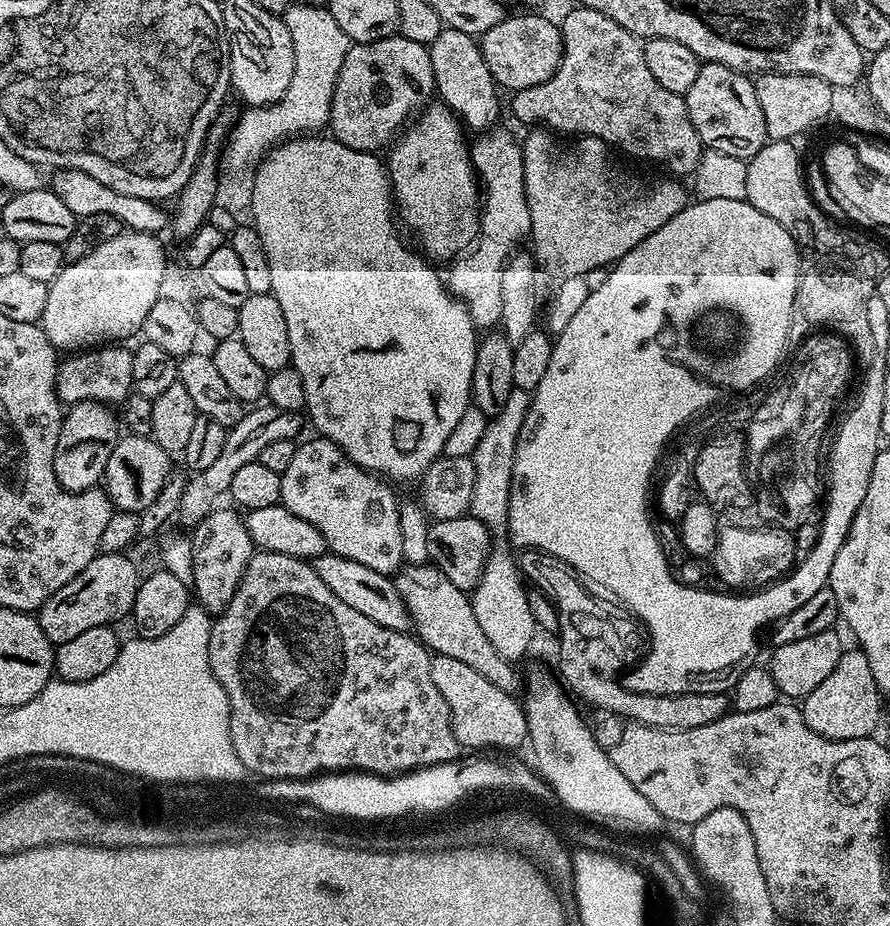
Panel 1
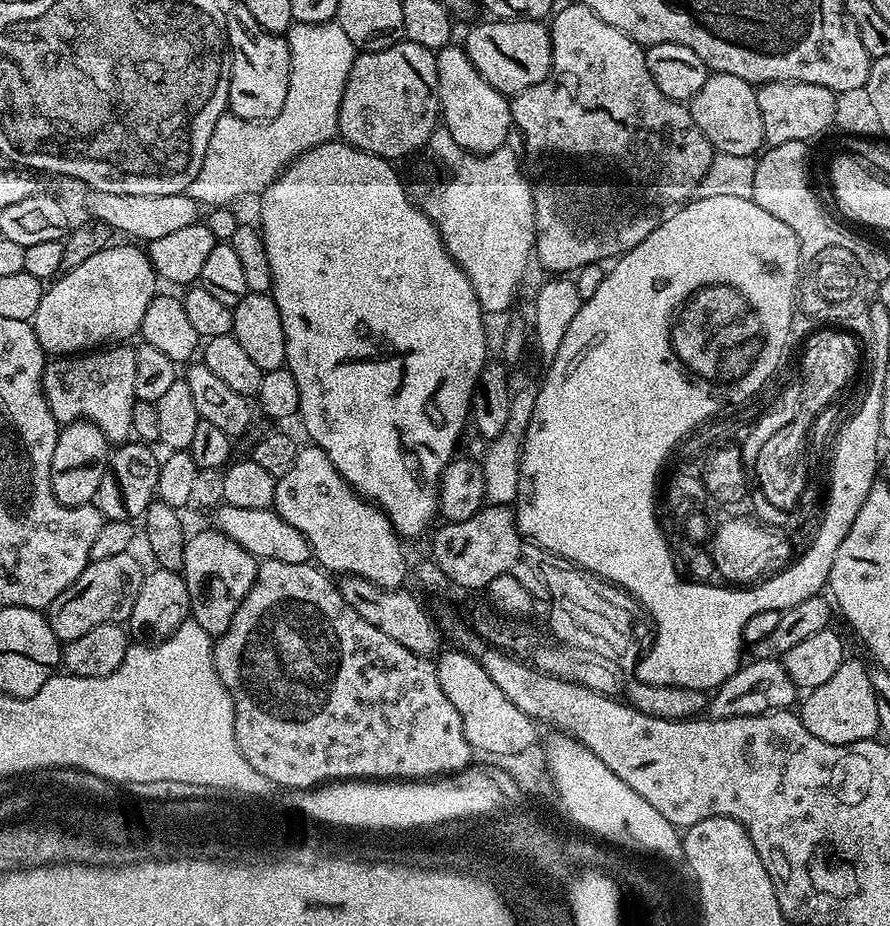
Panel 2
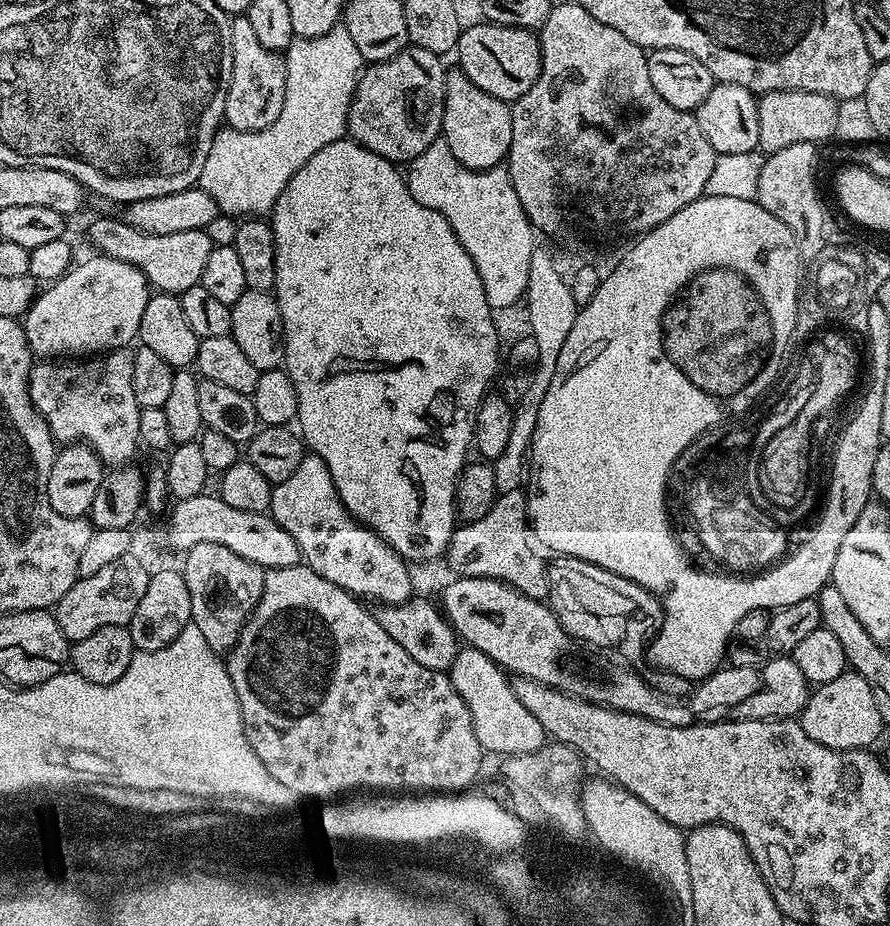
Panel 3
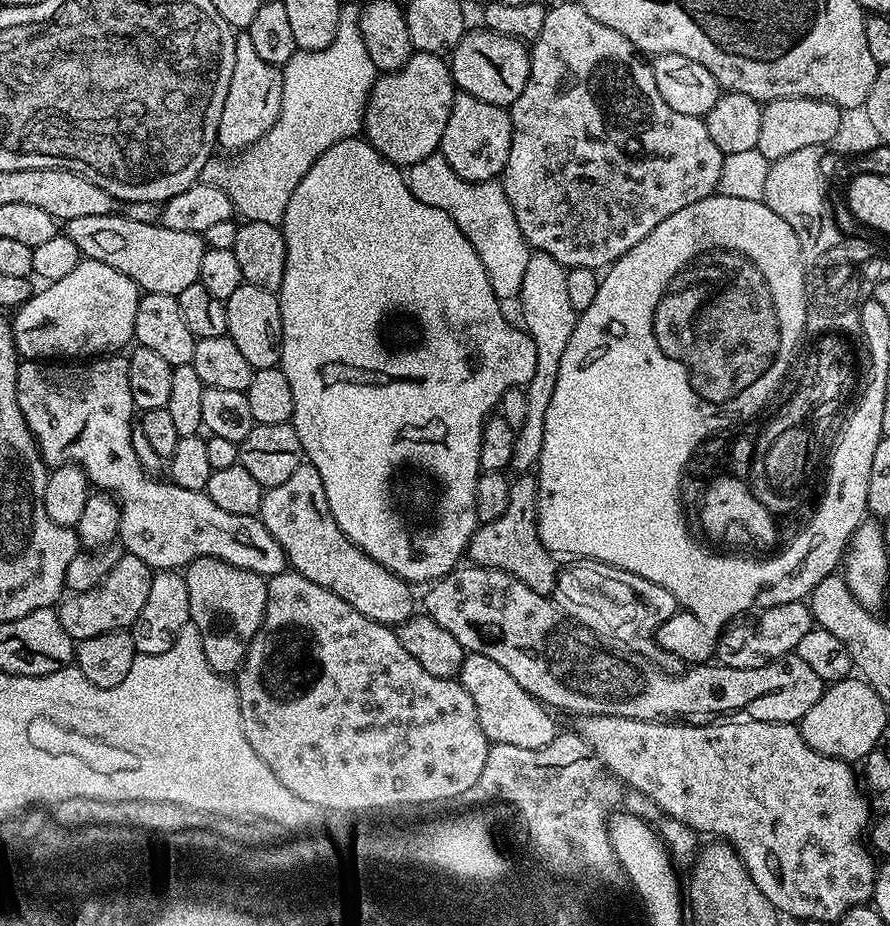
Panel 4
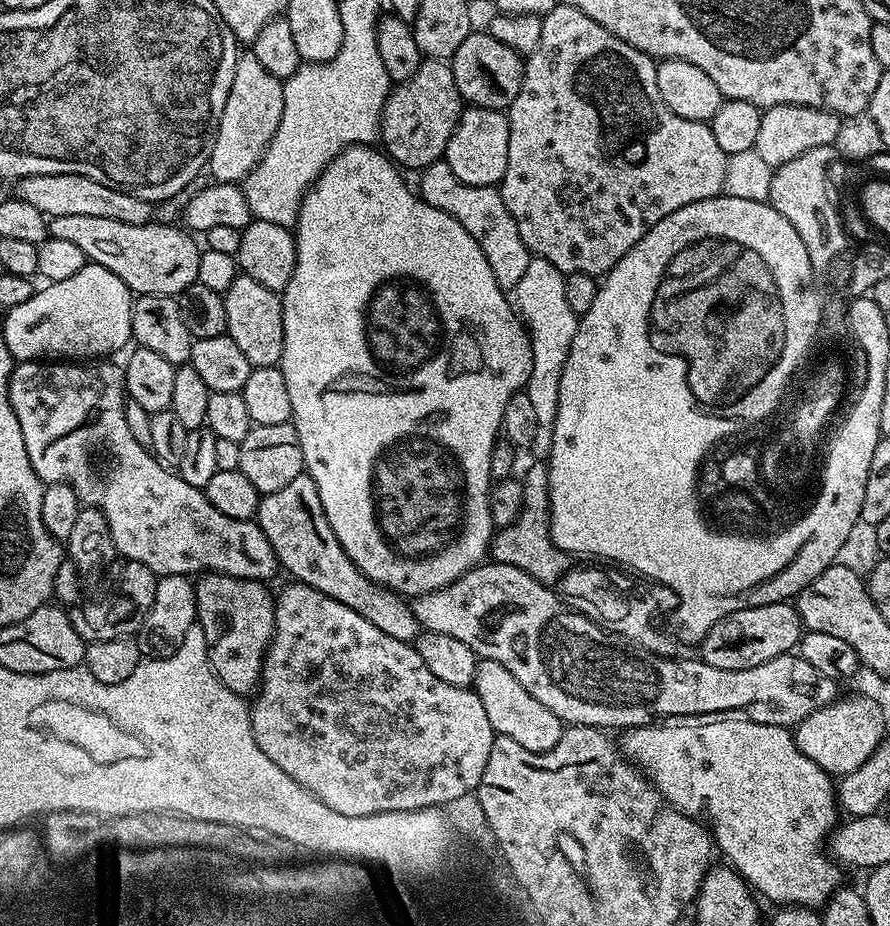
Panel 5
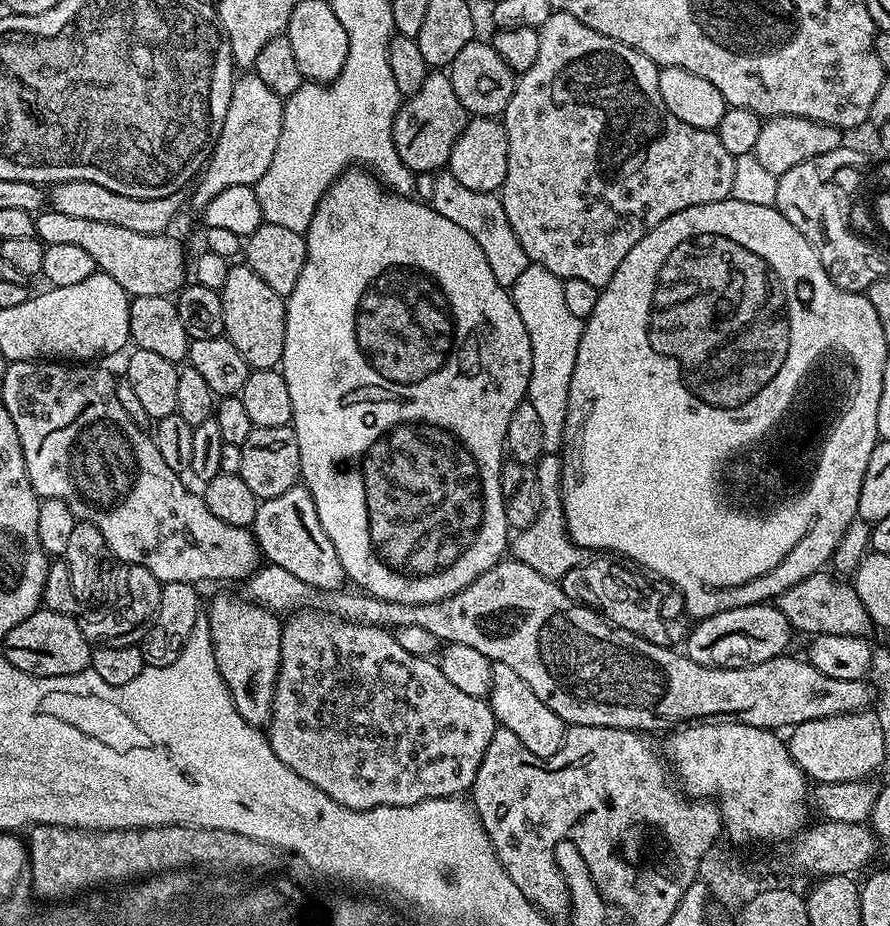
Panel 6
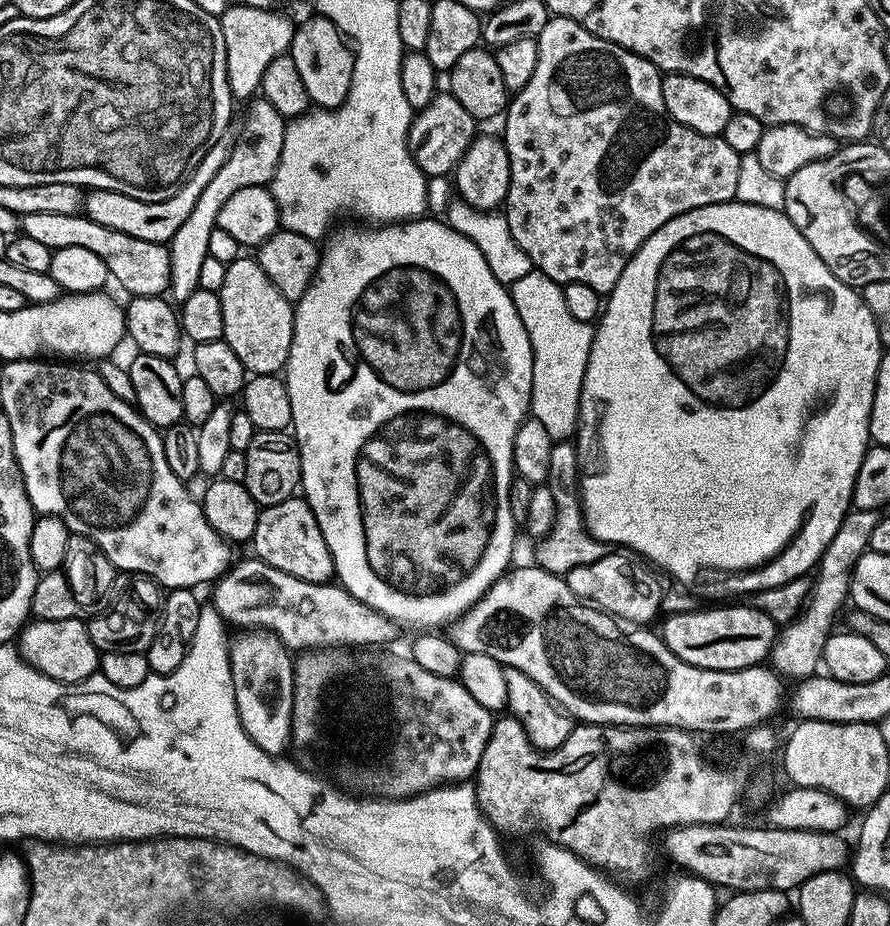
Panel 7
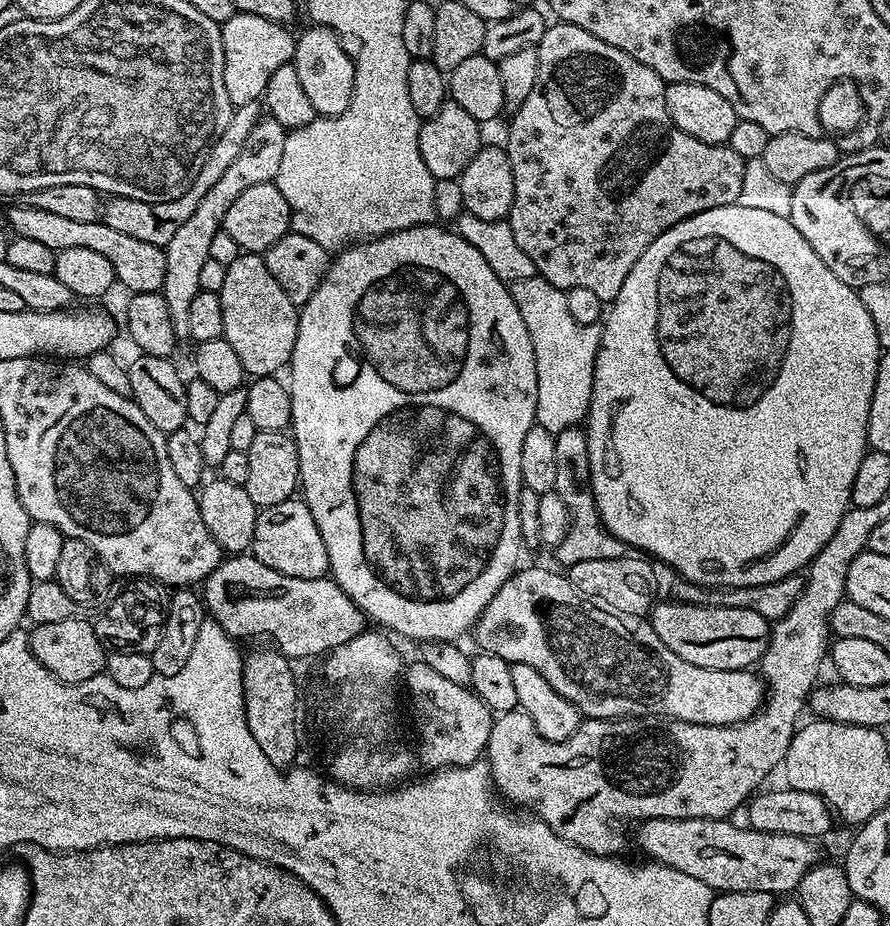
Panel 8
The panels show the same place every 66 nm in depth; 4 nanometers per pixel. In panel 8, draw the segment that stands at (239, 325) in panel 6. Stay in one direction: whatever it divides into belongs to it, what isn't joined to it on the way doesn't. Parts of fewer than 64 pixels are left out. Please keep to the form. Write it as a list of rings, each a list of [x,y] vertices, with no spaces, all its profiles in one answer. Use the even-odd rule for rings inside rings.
[[[242,254],[234,258],[234,262],[226,265],[226,282],[222,282],[220,291],[222,302],[222,326],[224,327],[223,340],[230,342],[234,354],[242,361],[245,373],[249,377],[259,378],[261,376],[276,376],[279,368],[289,367],[294,354],[294,342],[298,338],[298,315],[297,305],[286,298],[282,286],[274,282],[270,270],[266,270],[266,262],[260,254]]]

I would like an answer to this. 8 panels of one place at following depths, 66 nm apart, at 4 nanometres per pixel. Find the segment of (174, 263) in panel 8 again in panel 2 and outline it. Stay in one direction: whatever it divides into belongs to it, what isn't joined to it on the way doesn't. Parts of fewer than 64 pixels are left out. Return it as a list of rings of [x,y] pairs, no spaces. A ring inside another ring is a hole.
[[[242,2],[226,12],[228,27],[228,50],[232,53],[230,62],[230,90],[228,108],[231,115],[243,120],[265,121],[274,118],[286,102],[286,90],[290,86],[290,50],[287,39],[275,32],[262,30],[258,18],[246,10]]]

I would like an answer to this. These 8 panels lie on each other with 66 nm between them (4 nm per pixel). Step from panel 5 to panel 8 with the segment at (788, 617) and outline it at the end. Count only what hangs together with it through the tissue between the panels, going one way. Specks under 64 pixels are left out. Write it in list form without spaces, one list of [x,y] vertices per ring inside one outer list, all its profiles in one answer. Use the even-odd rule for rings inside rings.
[[[657,603],[650,613],[651,620],[650,631],[658,634],[678,658],[710,670],[743,672],[751,669],[768,649],[770,621],[762,618],[762,614],[754,614],[754,610]]]

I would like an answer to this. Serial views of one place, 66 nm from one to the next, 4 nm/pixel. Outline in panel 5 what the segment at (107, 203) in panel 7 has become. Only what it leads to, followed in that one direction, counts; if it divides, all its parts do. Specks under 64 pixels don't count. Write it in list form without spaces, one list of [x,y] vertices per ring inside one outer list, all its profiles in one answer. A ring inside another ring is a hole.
[[[82,174],[22,176],[15,184],[15,199],[30,202],[30,206],[42,210],[42,214],[49,218],[62,214],[82,214],[89,218],[114,218],[114,222],[127,224],[147,224],[153,219],[153,205],[149,201],[134,198],[110,186],[102,186],[102,182],[94,182],[94,178],[86,178]]]

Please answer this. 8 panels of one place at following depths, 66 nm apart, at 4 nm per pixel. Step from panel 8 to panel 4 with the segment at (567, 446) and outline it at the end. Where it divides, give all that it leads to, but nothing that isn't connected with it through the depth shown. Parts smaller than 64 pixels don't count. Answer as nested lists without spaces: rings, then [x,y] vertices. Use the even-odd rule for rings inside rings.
[[[520,474],[510,483],[510,502],[506,510],[494,522],[486,522],[477,527],[468,543],[467,559],[475,567],[485,570],[502,570],[505,577],[521,580],[530,590],[551,597],[556,589],[557,557],[544,547],[536,525],[536,477]]]

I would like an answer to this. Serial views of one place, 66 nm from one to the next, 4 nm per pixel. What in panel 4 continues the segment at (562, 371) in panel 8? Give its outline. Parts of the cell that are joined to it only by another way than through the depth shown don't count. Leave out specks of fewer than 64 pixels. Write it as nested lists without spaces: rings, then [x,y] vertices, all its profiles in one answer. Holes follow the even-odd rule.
[[[532,252],[530,262],[526,262],[526,274],[522,278],[522,290],[518,297],[520,316],[524,319],[523,327],[534,342],[534,350],[538,350],[538,366],[534,370],[534,378],[526,385],[526,422],[515,429],[511,467],[520,474],[527,473],[528,468],[539,461],[542,454],[542,434],[546,430],[546,406],[554,394],[554,382],[558,382],[558,362],[566,351],[566,342],[570,342],[570,334],[574,334],[578,313],[570,306],[570,297],[566,291],[566,269],[550,254]]]

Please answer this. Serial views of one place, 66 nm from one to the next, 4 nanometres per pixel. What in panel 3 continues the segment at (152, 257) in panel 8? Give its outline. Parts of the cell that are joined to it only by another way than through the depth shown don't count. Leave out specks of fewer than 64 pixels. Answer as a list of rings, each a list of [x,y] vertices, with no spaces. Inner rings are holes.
[[[108,216],[89,226],[88,240],[96,247],[93,249],[99,255],[125,260],[127,264],[136,267],[156,292],[173,294],[190,290],[190,286],[200,283],[202,270],[214,247],[212,239],[203,228],[182,230],[182,234],[146,234],[142,230],[134,230],[134,226],[122,218],[111,220]]]

